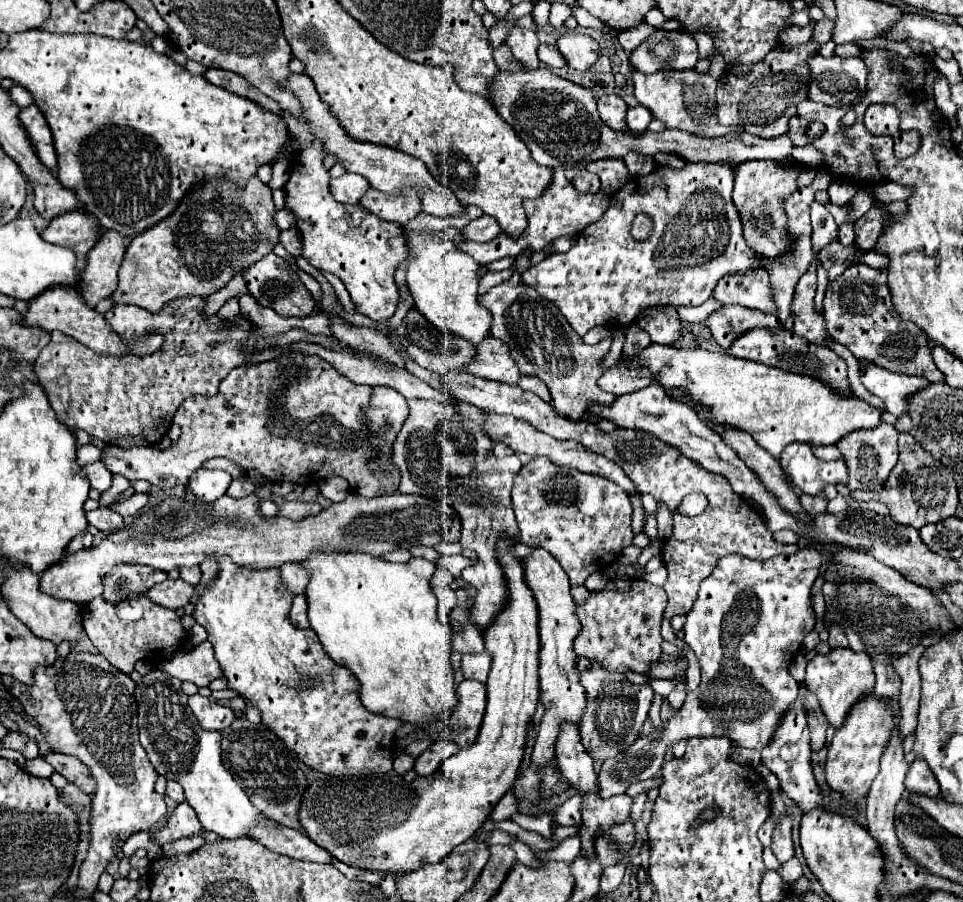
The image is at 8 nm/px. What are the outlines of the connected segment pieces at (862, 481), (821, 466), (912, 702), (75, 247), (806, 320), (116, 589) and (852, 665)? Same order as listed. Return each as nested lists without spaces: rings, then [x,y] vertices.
[[[880,423],[874,429],[856,429],[850,435],[844,435],[836,447],[844,455],[848,467],[848,489],[850,491],[880,491],[886,475],[894,469],[898,461],[898,431],[894,425]]]
[[[790,443],[780,455],[780,465],[802,493],[816,495],[828,483],[846,483],[844,461],[820,461],[806,443]]]
[[[914,645],[908,653],[900,655],[894,661],[894,669],[902,679],[902,737],[908,737],[916,729],[918,719],[918,703],[920,703],[920,673],[918,659],[924,653],[924,645]]]
[[[72,211],[52,219],[52,223],[40,233],[52,245],[62,245],[74,251],[78,269],[82,271],[86,265],[86,253],[94,247],[100,237],[100,225],[94,215],[86,211]]]
[[[806,273],[798,281],[798,291],[794,293],[792,331],[812,343],[824,343],[826,339],[824,317],[814,311],[814,295],[816,295],[816,273]]]
[[[118,565],[104,579],[104,597],[110,603],[124,601],[130,595],[142,595],[152,585],[168,579],[166,571],[144,565]]]
[[[834,649],[828,655],[814,655],[806,665],[806,687],[818,697],[822,713],[828,717],[830,725],[840,729],[850,709],[874,689],[874,669],[872,659],[866,653],[854,653],[852,649]]]

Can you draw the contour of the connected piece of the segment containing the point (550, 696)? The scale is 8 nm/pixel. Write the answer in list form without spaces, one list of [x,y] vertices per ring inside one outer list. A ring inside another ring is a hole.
[[[534,549],[532,555],[522,559],[524,569],[524,581],[534,593],[536,605],[538,605],[538,635],[540,635],[540,701],[546,703],[546,715],[542,723],[538,725],[538,737],[532,749],[532,767],[530,771],[524,771],[520,779],[514,785],[514,791],[520,799],[528,801],[540,801],[538,787],[538,767],[546,763],[554,763],[554,743],[558,737],[558,727],[562,721],[574,721],[582,717],[582,707],[586,707],[586,695],[578,683],[578,671],[574,671],[574,639],[580,633],[580,621],[576,615],[576,605],[570,597],[570,583],[568,575],[562,569],[562,565],[544,549]]]

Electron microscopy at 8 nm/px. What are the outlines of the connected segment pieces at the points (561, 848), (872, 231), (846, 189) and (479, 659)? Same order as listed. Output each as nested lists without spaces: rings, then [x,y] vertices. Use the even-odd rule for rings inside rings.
[[[572,835],[564,839],[560,845],[556,845],[552,851],[538,851],[536,857],[542,861],[562,861],[562,863],[572,863],[574,857],[580,853],[580,837]]]
[[[872,207],[862,219],[854,223],[854,233],[856,233],[856,247],[860,251],[872,251],[880,233],[882,233],[882,219],[886,219],[886,211],[880,207]]]
[[[834,179],[828,187],[828,197],[830,197],[830,203],[834,205],[846,205],[854,193],[856,193],[856,187],[846,179]]]
[[[488,651],[482,653],[466,653],[462,657],[462,673],[464,679],[476,679],[480,683],[486,683],[488,671],[490,671],[492,655]]]

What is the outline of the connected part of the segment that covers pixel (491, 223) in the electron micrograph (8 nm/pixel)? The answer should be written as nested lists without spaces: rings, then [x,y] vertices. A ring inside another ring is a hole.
[[[482,215],[474,221],[470,221],[466,227],[462,227],[462,235],[470,241],[490,241],[498,233],[500,233],[500,227],[498,227],[496,219],[486,217],[486,215]]]

